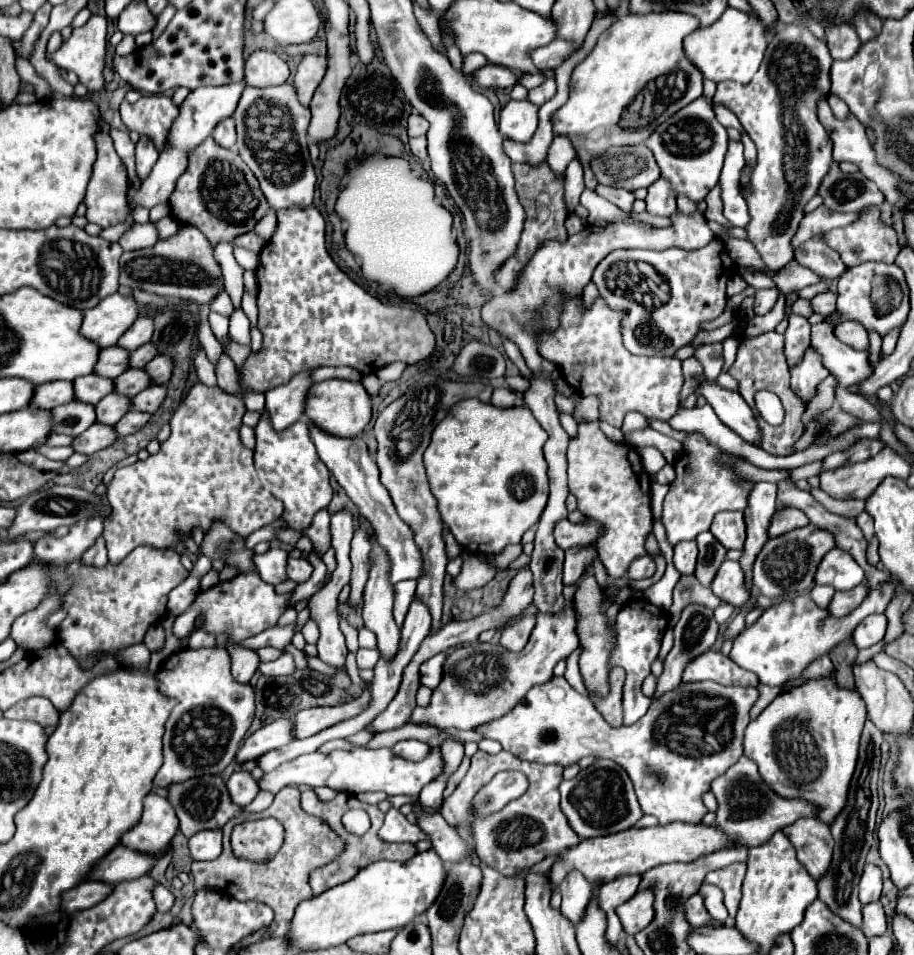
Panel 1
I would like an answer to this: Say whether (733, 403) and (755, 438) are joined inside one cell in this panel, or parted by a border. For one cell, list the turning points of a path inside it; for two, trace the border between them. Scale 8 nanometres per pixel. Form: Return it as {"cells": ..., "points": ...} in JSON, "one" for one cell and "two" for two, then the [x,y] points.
{"cells":"one","points":[[741,428]]}

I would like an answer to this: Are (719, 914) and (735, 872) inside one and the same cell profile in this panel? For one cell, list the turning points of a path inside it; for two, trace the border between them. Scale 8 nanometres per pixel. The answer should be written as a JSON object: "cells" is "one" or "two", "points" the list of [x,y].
{"cells":"two","points":[[705,883],[713,884],[714,886],[717,886],[718,888],[720,888],[720,890],[722,890],[723,901],[726,905],[729,916]]}

